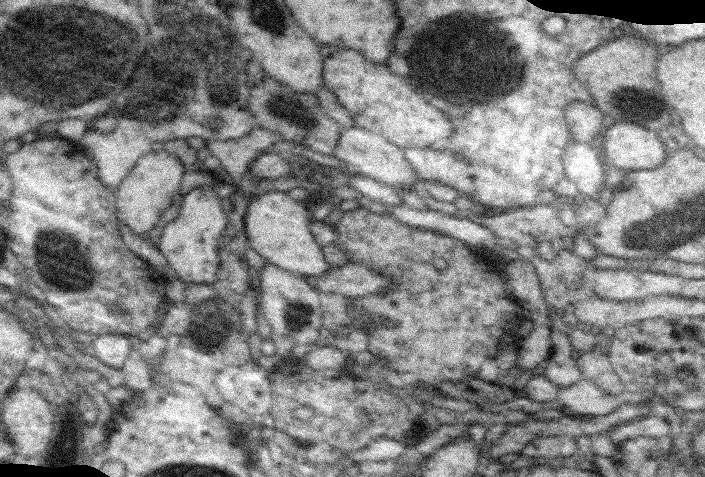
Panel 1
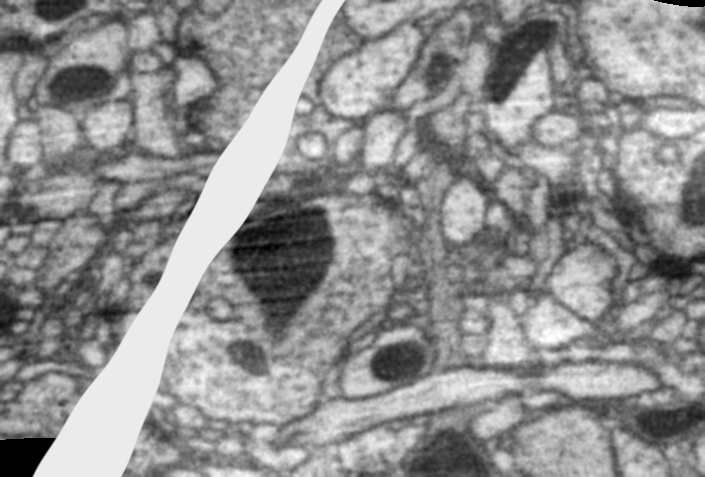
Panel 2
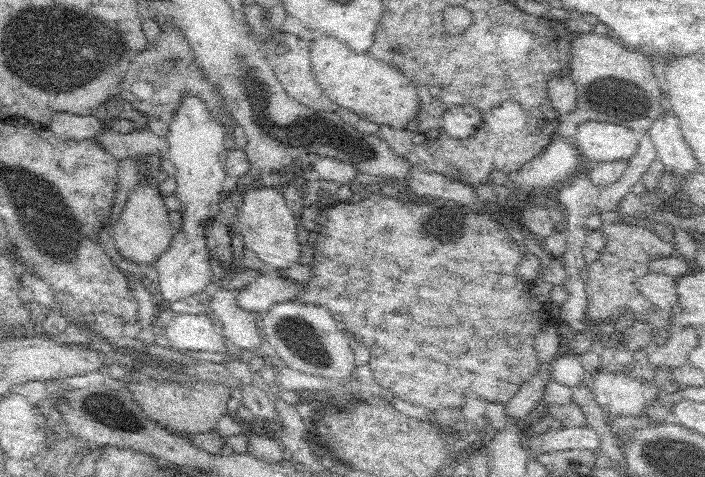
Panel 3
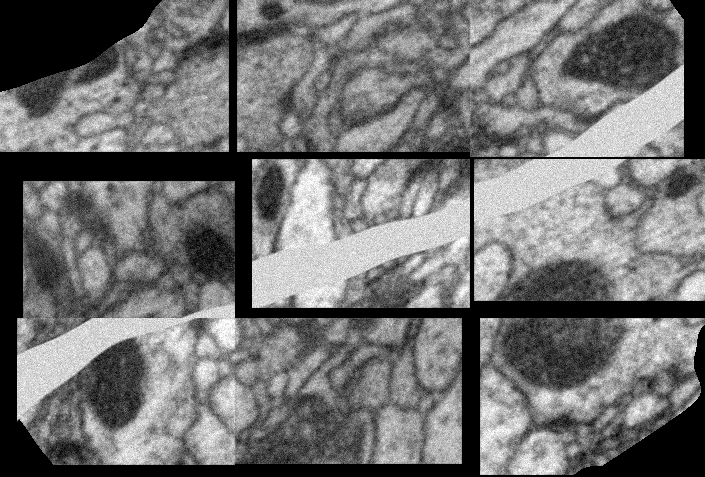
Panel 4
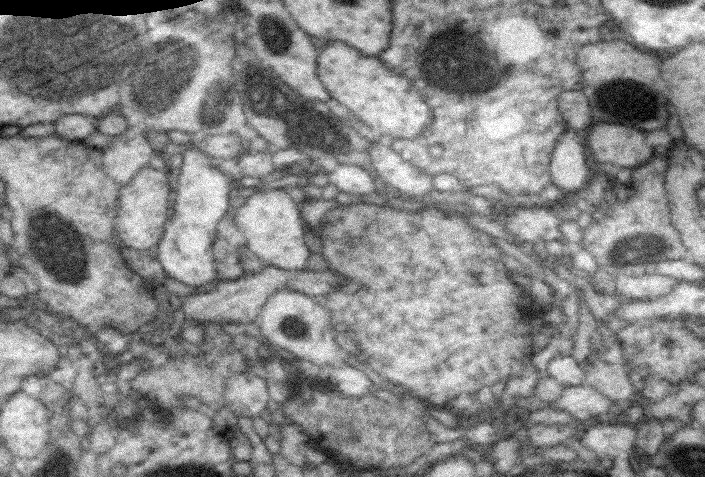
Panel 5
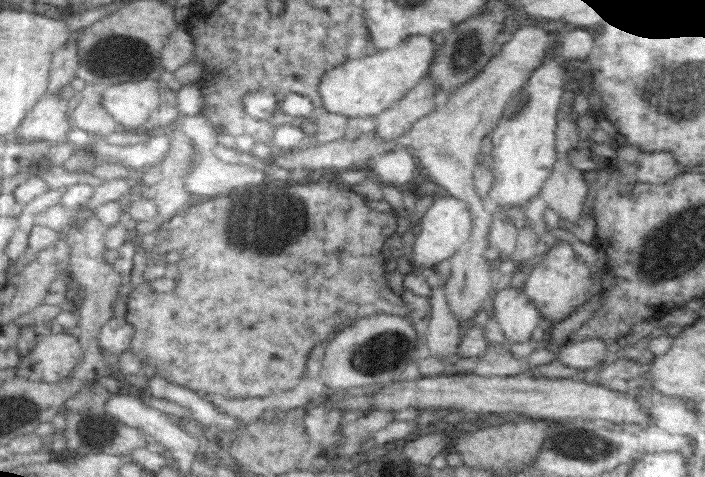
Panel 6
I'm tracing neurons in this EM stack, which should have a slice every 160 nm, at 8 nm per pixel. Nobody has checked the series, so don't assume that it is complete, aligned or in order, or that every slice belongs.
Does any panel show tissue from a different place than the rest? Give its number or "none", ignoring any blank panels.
none

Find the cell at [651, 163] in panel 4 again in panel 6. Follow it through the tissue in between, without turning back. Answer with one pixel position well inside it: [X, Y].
[129, 104]

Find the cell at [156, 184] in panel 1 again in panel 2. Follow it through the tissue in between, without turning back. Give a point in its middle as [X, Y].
[580, 281]

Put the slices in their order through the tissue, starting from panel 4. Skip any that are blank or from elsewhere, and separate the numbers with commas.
4, 1, 5, 3, 6, 2

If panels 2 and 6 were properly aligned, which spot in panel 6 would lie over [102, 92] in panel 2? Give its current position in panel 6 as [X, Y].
[142, 66]

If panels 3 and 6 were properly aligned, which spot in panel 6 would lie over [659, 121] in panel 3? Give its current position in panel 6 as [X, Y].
[67, 75]

